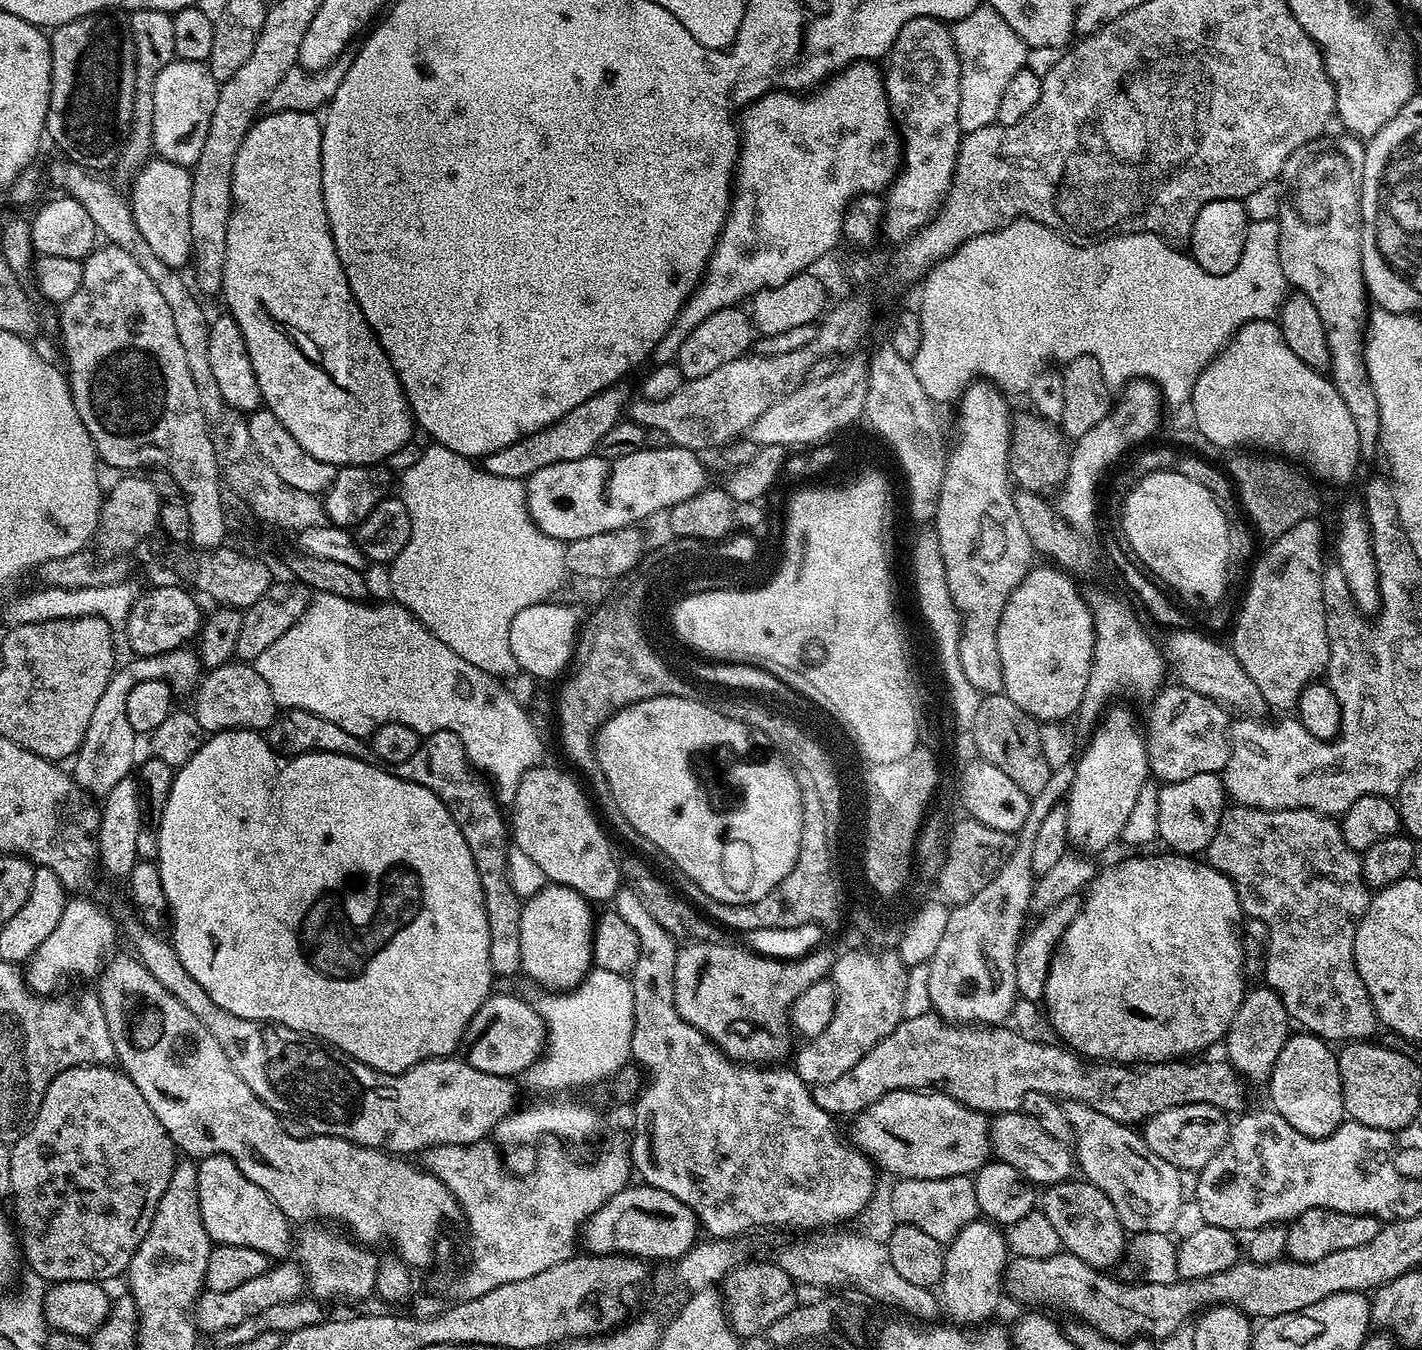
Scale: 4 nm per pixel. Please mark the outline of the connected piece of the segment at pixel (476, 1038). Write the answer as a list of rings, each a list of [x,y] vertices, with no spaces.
[[[518,994],[509,996],[491,995],[488,1001],[470,1018],[470,1026],[466,1026],[464,1038],[462,1041],[463,1051],[466,1053],[466,1059],[474,1070],[482,1070],[486,1074],[498,1074],[509,1078],[519,1077],[528,1071],[528,1067],[533,1064],[540,1056],[544,1055],[544,1045],[548,1043],[548,1031],[544,1025],[544,1020],[531,1003],[527,1004]]]

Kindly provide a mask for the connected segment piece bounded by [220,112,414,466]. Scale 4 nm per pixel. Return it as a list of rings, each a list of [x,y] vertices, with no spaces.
[[[268,112],[261,115],[246,134],[242,146],[238,150],[238,158],[234,158],[234,174],[232,175],[232,213],[226,230],[226,266],[222,274],[220,292],[224,296],[227,315],[238,322],[238,330],[242,330],[242,338],[246,338],[246,350],[250,354],[250,366],[254,366],[254,374],[258,378],[258,390],[263,407],[269,408],[290,430],[290,438],[306,450],[306,454],[314,454],[326,466],[347,466],[350,464],[380,464],[387,456],[395,454],[399,448],[408,444],[412,436],[414,421],[412,408],[400,380],[396,376],[388,355],[382,350],[378,338],[366,322],[354,294],[350,290],[350,282],[342,270],[342,262],[336,253],[334,238],[330,230],[330,222],[324,205],[322,190],[322,120],[311,112]]]

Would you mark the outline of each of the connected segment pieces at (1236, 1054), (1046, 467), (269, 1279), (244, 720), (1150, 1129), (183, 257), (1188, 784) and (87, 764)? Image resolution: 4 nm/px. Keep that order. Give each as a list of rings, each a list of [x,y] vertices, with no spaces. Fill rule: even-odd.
[[[1267,986],[1256,987],[1260,988],[1254,989],[1253,992],[1252,989],[1245,991],[1244,1001],[1238,1006],[1238,1014],[1234,1014],[1234,1022],[1228,1027],[1228,1035],[1222,1041],[1222,1048],[1228,1051],[1228,1056],[1226,1055],[1227,1063],[1231,1064],[1249,1085],[1260,1084],[1260,1086],[1264,1086],[1268,1083],[1272,1067],[1282,1050],[1282,1046],[1288,1041],[1290,1017],[1286,1006],[1282,1006],[1276,992],[1273,992]]]
[[[1031,410],[1017,411],[1013,415],[1008,471],[1017,489],[1037,494],[1055,493],[1068,473],[1069,455],[1069,441],[1053,421],[1043,420]]]
[[[273,1263],[266,1274],[261,1274],[259,1278],[245,1282],[244,1285],[236,1287],[235,1290],[222,1292],[205,1290],[201,1292],[194,1309],[197,1329],[201,1333],[212,1332],[212,1334],[219,1334],[232,1326],[236,1326],[238,1322],[243,1322],[246,1318],[253,1317],[254,1314],[262,1314],[262,1310],[270,1310],[270,1306],[282,1306],[286,1302],[294,1302],[301,1299],[306,1292],[304,1270],[299,1263],[288,1263]]]
[[[233,662],[211,669],[197,683],[195,696],[194,711],[198,726],[202,726],[206,734],[233,732],[236,728],[244,728],[247,732],[266,730],[278,715],[274,694],[270,694],[270,686],[266,686],[262,674],[258,674],[255,667],[248,662]]]
[[[1187,1104],[1186,1106],[1170,1106],[1170,1110],[1162,1110],[1143,1121],[1142,1135],[1146,1146],[1162,1158],[1162,1162],[1170,1162],[1170,1166],[1179,1168],[1181,1173],[1199,1173],[1200,1169],[1214,1158],[1226,1146],[1228,1129],[1230,1127],[1229,1113],[1218,1106],[1209,1104]]]
[[[150,158],[140,165],[132,184],[130,203],[134,222],[154,255],[162,258],[166,266],[183,269],[191,261],[192,243],[190,242],[190,186],[192,173],[185,165],[169,160]]]
[[[1194,774],[1194,778],[1164,784],[1158,792],[1159,839],[1165,840],[1176,854],[1203,853],[1218,830],[1225,807],[1224,781],[1217,774]]]
[[[118,678],[116,682],[118,690],[113,689],[108,696],[110,710],[106,710],[100,704],[95,707],[92,717],[90,717],[90,723],[86,728],[81,746],[72,760],[72,763],[74,763],[72,777],[88,795],[103,798],[122,778],[131,775],[135,767],[138,733],[133,730],[132,725],[127,720],[126,703],[127,695],[136,685],[135,681]]]

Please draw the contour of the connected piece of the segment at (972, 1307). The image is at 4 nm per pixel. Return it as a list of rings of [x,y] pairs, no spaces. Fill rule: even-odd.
[[[977,1218],[971,1220],[958,1234],[949,1240],[944,1250],[944,1273],[938,1285],[938,1299],[942,1305],[943,1315],[949,1316],[956,1326],[980,1326],[991,1321],[1002,1297],[1002,1275],[1008,1264],[1010,1253],[1005,1240],[1005,1233],[990,1220]]]

